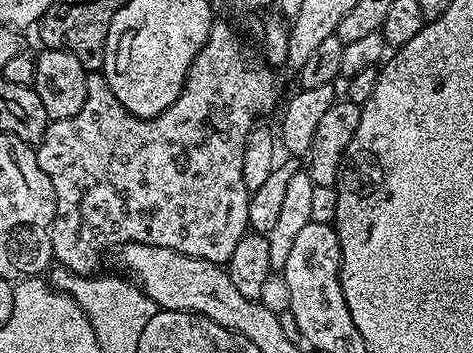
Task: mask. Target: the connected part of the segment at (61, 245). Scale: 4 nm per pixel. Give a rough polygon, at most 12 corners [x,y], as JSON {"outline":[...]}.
{"outline":[[212,21],[179,99],[107,79],[37,143],[54,261],[129,242],[225,264],[276,72]]}

